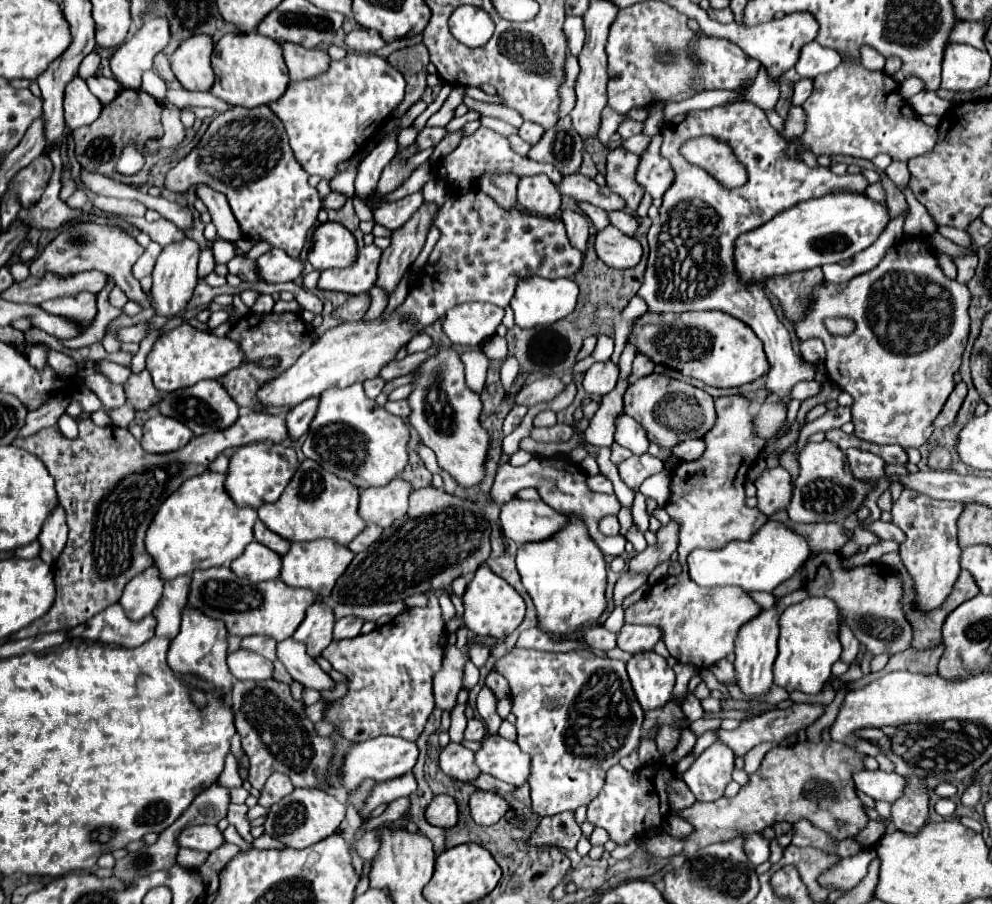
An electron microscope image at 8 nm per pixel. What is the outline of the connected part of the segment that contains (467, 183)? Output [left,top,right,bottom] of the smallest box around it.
[437,127,561,195]

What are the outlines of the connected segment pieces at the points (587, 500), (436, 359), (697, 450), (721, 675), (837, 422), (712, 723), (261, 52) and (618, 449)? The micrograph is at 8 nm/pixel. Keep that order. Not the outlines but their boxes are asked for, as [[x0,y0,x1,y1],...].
[[491,455,625,555],[407,345,489,487],[675,439,705,461],[711,659,733,681],[795,407,851,455],[689,718,721,736],[211,33,289,107],[611,443,631,465]]

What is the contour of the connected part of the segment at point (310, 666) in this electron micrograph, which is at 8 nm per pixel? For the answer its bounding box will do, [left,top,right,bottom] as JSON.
[277,639,333,691]

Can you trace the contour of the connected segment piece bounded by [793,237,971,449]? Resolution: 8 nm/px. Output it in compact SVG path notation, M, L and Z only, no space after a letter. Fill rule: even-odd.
M909 237L909 239L901 239L899 243L895 243L887 251L887 255L883 257L883 261L875 269L871 269L871 271L867 271L863 275L857 275L857 277L853 277L848 282L841 284L830 284L824 281L821 285L817 285L813 289L811 295L813 295L813 301L811 301L809 311L805 313L805 317L801 321L795 321L793 327L795 327L795 333L797 333L799 341L807 341L811 337L817 337L817 339L821 339L825 343L825 347L827 347L827 361L825 361L825 365L827 365L829 379L833 383L837 383L843 391L847 391L855 399L855 403L853 403L855 435L861 437L861 439L865 439L865 441L869 441L869 443L877 443L877 445L893 445L893 443L897 443L903 449L921 447L923 443L927 443L927 439L933 433L933 419L939 415L939 411L943 409L947 397L955 389L953 373L959 369L959 365L961 365L961 353L963 353L963 349L967 345L967 335L969 335L969 313L967 313L967 309L969 309L969 301L971 301L971 293L969 293L967 285L963 285L959 281L949 281L943 275L939 263L937 263L937 259L935 259L935 255L933 255L933 251L931 251L931 247L929 247L929 243L925 239L921 239L921 237ZM835 315L849 315L857 323L855 331L851 335L847 335L847 337L833 337L833 335L829 335L825 331L823 319L825 317L835 317Z

